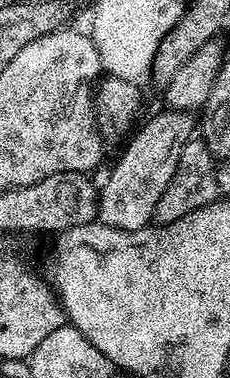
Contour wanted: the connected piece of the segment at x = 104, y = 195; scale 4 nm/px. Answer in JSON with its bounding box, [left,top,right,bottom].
[97,112,196,229]

